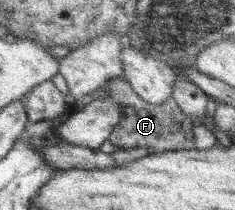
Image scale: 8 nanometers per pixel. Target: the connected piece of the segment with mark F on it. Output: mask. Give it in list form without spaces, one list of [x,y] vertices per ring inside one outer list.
[[[123,77],[109,80],[104,88],[104,97],[115,100],[124,109],[121,110],[121,121],[114,127],[109,141],[121,149],[148,147],[150,154],[156,154],[171,150],[192,150],[196,149],[192,132],[193,122],[188,115],[177,105],[177,102],[170,97],[162,104],[150,104],[146,102],[130,86],[130,83]]]

